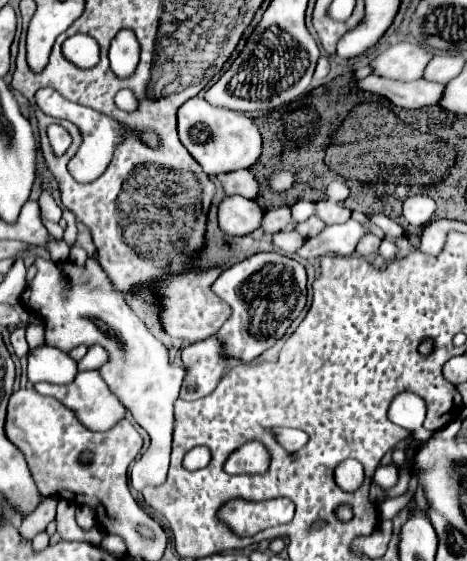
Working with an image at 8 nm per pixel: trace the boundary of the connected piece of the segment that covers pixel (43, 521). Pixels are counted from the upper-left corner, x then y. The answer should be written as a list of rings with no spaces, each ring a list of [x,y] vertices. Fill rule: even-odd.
[[[52,496],[42,498],[40,506],[30,516],[24,518],[24,522],[20,526],[20,534],[26,536],[26,540],[32,540],[38,532],[46,530],[46,526],[56,518],[56,504],[58,504],[58,500]]]

